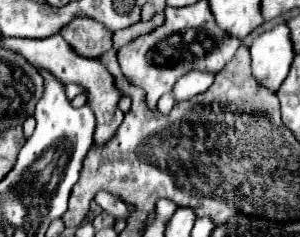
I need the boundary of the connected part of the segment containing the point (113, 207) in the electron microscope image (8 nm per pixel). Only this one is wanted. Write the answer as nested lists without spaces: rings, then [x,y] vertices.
[[[98,192],[96,198],[94,198],[94,202],[96,202],[104,212],[112,214],[114,218],[128,218],[128,216],[130,216],[126,204],[124,204],[120,198],[116,198],[114,194],[110,194],[110,192]]]

